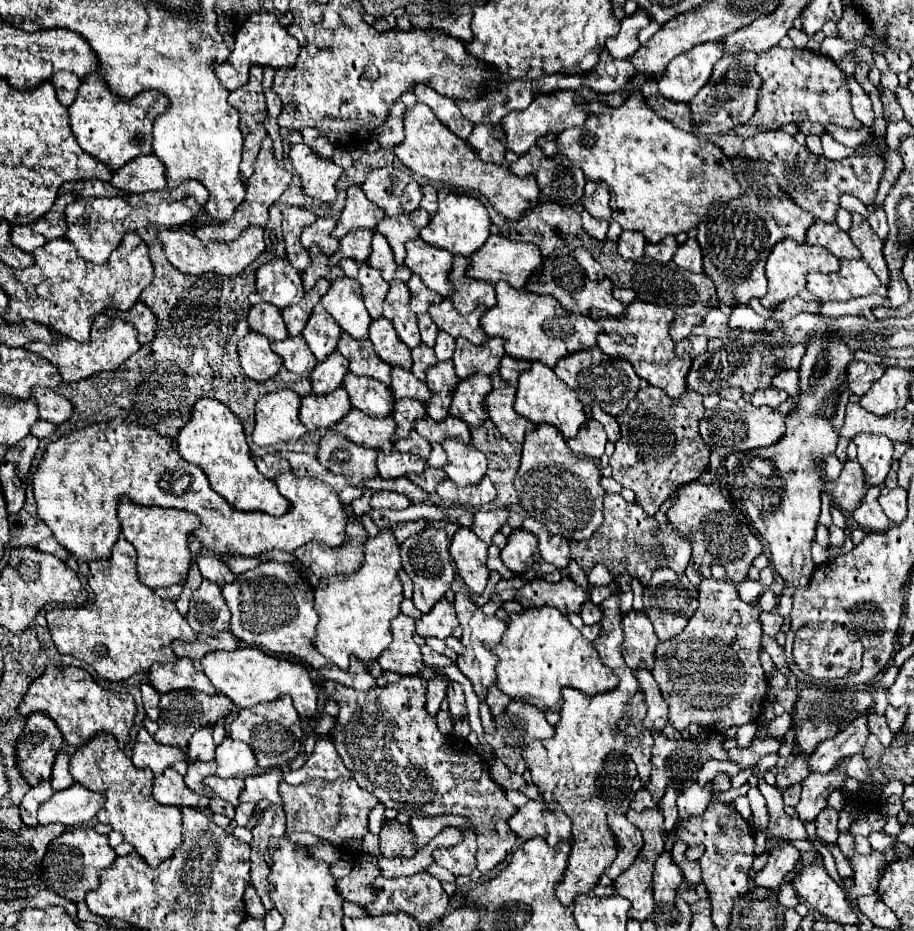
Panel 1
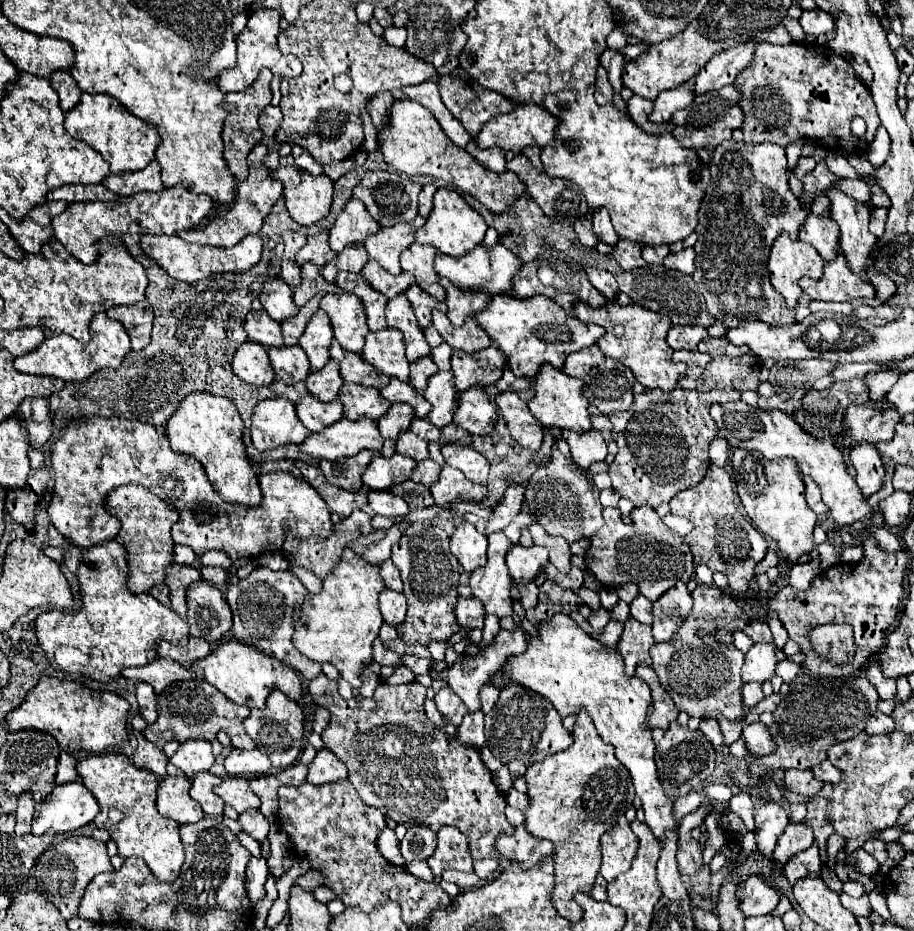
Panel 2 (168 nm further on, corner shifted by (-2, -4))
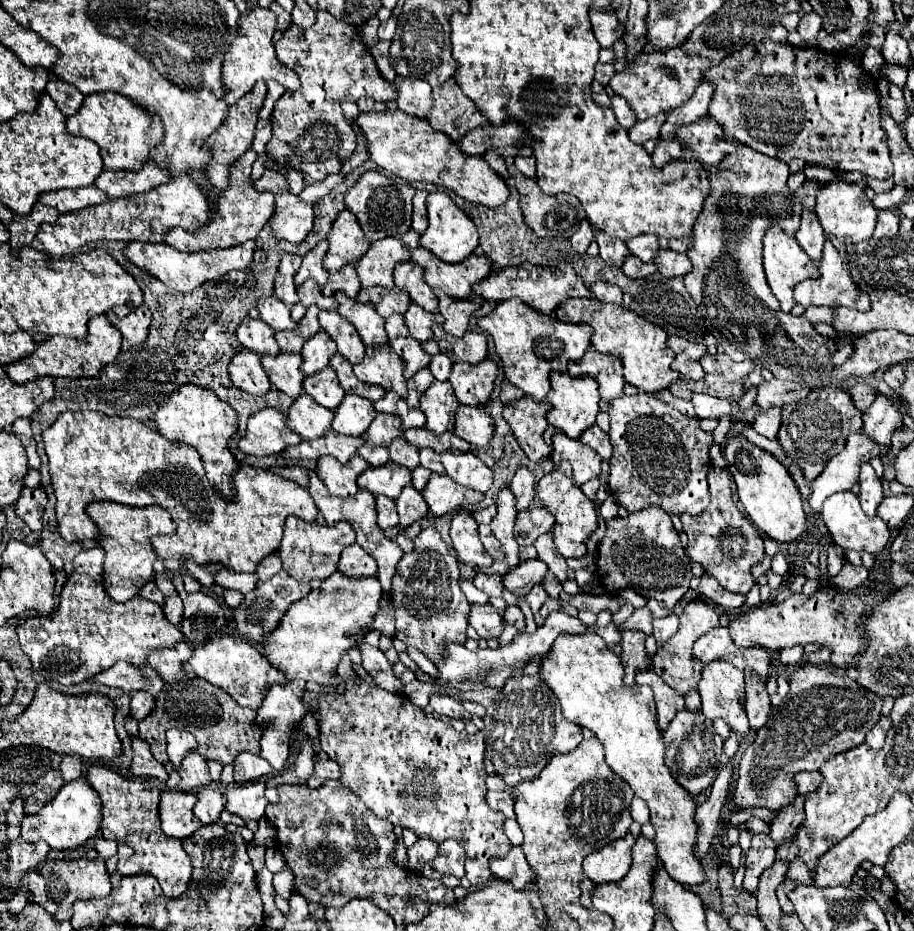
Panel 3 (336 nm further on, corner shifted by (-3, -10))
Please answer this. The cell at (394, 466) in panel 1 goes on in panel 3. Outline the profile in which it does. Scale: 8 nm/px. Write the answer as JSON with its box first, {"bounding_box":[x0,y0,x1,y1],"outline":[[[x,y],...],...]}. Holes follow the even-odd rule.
{"bounding_box":[357,462,411,500],"outline":[[[387,462],[379,468],[367,468],[357,478],[357,488],[367,490],[375,496],[381,494],[395,500],[409,482],[411,482],[411,472],[405,466],[395,466],[395,462]]]}

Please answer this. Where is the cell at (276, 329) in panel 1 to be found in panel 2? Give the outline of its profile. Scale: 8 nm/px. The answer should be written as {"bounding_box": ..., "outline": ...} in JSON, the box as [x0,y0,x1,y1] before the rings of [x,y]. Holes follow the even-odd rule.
{"bounding_box":[244,312,282,346],"outline":[[[248,312],[246,322],[244,322],[244,330],[248,332],[248,340],[254,340],[262,346],[282,346],[282,332],[280,332],[280,324],[276,320],[270,320],[270,316],[266,316],[266,312]]]}

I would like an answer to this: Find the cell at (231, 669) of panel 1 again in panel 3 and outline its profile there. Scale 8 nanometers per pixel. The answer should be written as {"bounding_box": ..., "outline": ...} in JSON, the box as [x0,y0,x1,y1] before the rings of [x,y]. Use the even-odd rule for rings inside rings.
{"bounding_box":[183,634,287,708],"outline":[[[223,634],[199,648],[193,650],[193,656],[183,664],[183,670],[191,670],[197,678],[203,678],[219,688],[223,688],[231,698],[235,698],[241,706],[247,708],[259,708],[266,690],[272,682],[285,684],[287,680],[283,678],[283,672],[275,670],[267,660],[263,660],[263,654],[259,648],[255,648],[251,642],[247,642],[243,636],[229,636]]]}

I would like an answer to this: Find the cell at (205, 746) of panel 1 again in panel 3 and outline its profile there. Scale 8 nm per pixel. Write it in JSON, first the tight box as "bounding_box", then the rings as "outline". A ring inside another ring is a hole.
{"bounding_box":[179,752,211,792],"outline":[[[189,752],[181,766],[179,766],[179,776],[181,776],[181,782],[179,782],[179,788],[183,792],[189,792],[193,788],[199,788],[199,786],[207,786],[211,784],[211,776],[209,776],[209,768],[207,768],[207,762],[197,754],[197,752]]]}

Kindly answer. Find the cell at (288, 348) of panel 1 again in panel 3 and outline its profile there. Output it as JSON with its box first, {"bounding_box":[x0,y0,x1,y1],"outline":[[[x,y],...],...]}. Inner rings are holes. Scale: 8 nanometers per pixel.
{"bounding_box":[261,354,303,398],"outline":[[[279,354],[279,356],[263,356],[261,358],[261,366],[263,370],[267,370],[267,376],[269,376],[269,382],[271,386],[275,386],[277,390],[285,392],[289,398],[297,398],[301,396],[303,392],[303,374],[299,370],[301,366],[301,354]]]}

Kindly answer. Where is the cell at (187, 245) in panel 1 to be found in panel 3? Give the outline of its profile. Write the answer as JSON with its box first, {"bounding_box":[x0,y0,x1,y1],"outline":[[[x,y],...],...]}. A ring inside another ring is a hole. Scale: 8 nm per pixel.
{"bounding_box":[123,240,255,292],"outline":[[[247,240],[243,244],[237,244],[233,248],[225,250],[211,250],[211,252],[179,252],[167,244],[147,244],[147,242],[131,242],[123,248],[123,254],[129,262],[151,274],[153,278],[161,280],[169,288],[177,292],[191,292],[193,288],[225,274],[225,270],[243,270],[253,262],[253,248],[255,242]]]}

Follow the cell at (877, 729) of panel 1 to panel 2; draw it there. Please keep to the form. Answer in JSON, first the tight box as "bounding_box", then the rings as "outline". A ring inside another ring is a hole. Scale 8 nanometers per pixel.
{"bounding_box":[864,712,896,736],"outline":[[[876,712],[876,714],[868,720],[864,732],[870,734],[870,736],[878,736],[878,734],[888,736],[888,734],[892,734],[894,730],[896,730],[896,728],[894,728],[892,716],[886,716],[886,714],[882,714],[882,712]]]}

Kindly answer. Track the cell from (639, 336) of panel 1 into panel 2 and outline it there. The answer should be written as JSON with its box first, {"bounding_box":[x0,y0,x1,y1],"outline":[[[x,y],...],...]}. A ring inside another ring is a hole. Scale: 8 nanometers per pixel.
{"bounding_box":[573,302,686,392],"outline":[[[576,302],[573,314],[584,322],[592,322],[605,328],[606,334],[598,340],[600,350],[612,360],[626,364],[642,386],[660,388],[664,392],[670,392],[676,388],[676,384],[684,376],[686,364],[672,362],[674,350],[666,342],[666,334],[672,328],[672,322],[666,316],[646,310],[638,304],[620,306],[618,302],[608,302],[602,308],[592,308],[584,302]]]}

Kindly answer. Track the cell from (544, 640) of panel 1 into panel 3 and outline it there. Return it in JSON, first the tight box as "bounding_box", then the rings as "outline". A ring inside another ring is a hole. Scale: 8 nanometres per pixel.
{"bounding_box":[541,636,705,886],"outline":[[[563,636],[555,640],[551,654],[541,660],[541,678],[561,702],[563,716],[583,728],[589,728],[605,748],[607,766],[623,778],[635,796],[643,798],[651,810],[651,824],[655,826],[657,856],[667,874],[683,886],[697,886],[705,882],[701,860],[695,856],[697,826],[695,800],[675,782],[665,764],[665,742],[657,730],[657,714],[651,688],[627,688],[623,684],[623,666],[605,644],[595,644],[593,636]]]}

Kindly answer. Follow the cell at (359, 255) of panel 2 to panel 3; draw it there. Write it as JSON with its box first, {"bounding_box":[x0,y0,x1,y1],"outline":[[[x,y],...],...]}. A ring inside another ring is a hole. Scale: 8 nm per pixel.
{"bounding_box":[321,264,361,298],"outline":[[[351,264],[351,266],[345,266],[339,272],[331,272],[329,274],[329,282],[321,288],[321,292],[325,296],[331,296],[335,292],[343,292],[349,298],[355,298],[357,292],[359,292],[359,288],[361,286],[359,286],[359,278],[355,274],[355,264]]]}

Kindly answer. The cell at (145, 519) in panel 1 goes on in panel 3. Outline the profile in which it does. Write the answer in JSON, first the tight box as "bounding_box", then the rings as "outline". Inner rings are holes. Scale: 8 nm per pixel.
{"bounding_box":[85,502,175,602],"outline":[[[91,502],[85,512],[97,524],[97,542],[105,550],[103,588],[107,590],[111,600],[127,602],[135,594],[139,594],[141,586],[145,586],[153,576],[153,562],[157,560],[157,556],[151,546],[151,536],[175,534],[175,522],[171,520],[169,512],[157,504],[147,508],[133,508],[117,502]]]}

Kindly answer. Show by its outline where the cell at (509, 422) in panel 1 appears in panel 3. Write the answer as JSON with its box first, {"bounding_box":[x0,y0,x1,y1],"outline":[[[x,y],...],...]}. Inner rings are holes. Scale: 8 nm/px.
{"bounding_box":[503,396,551,464],"outline":[[[527,396],[519,402],[513,402],[511,406],[505,406],[503,410],[503,418],[511,426],[519,446],[523,448],[525,456],[535,464],[551,454],[551,446],[547,446],[543,440],[543,432],[547,428],[545,416],[549,410],[551,406],[547,402],[537,404],[533,398]]]}

